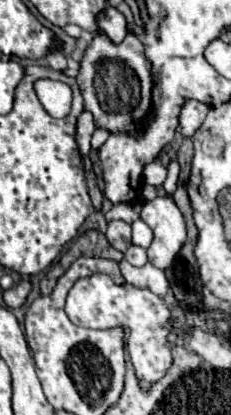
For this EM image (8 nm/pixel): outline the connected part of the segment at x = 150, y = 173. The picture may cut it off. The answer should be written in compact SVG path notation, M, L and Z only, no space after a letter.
M159 162L147 164L147 168L143 170L143 182L146 185L161 186L165 176L167 176L167 168L163 168Z

